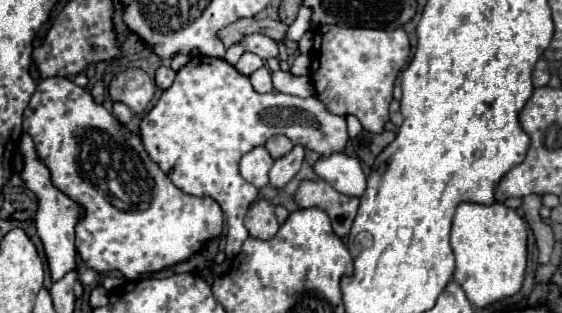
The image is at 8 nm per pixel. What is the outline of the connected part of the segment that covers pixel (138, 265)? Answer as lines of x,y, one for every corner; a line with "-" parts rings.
44,78
36,92
32,94
26,110
24,110
24,132
28,132
36,144
36,150
38,150
38,156
42,158
42,162
50,168
52,172
52,182
56,188
60,188
62,192
66,192
70,198
74,198
78,204
82,204
86,208
86,216
78,222
76,226
76,250
80,254
80,258
84,260
84,264
100,274
108,274
112,270
120,270
128,280
138,280
140,276
144,274
154,274
162,268
168,268
168,266
174,266
178,262
184,262
190,254
198,252
210,238
214,236
220,236
222,234
222,210
218,206
218,202
214,198
196,198
196,196
190,196
190,194
184,194
182,190
178,190
172,180
160,170
160,166
156,162
150,160
150,156
146,154
142,142
140,142
140,136
132,134
130,130
126,130
118,118
114,118
114,114
110,114
102,104
98,104
92,94
80,86
76,86
72,80
68,78

